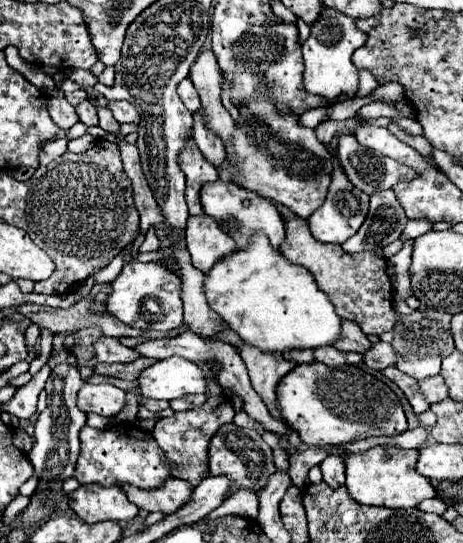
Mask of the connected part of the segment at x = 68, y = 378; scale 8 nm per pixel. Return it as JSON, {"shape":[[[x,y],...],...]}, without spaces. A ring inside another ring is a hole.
{"shape":[[[71,357],[69,363],[57,365],[47,379],[45,391],[49,397],[49,405],[35,423],[35,443],[33,443],[33,449],[27,453],[31,465],[35,469],[35,475],[39,477],[39,483],[31,495],[31,503],[19,515],[19,521],[27,523],[29,527],[37,525],[39,521],[47,521],[55,513],[57,503],[63,495],[63,481],[67,477],[73,477],[75,463],[79,457],[79,429],[87,421],[85,413],[77,407],[77,393],[83,387],[83,383],[85,381],[81,379],[79,371],[77,371],[75,357]]]}

